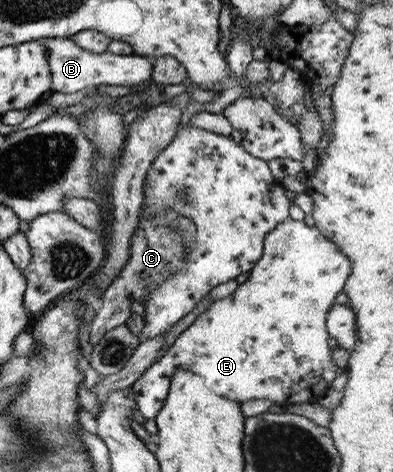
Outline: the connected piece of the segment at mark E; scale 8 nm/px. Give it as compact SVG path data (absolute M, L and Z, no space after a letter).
M288 217L283 222L277 224L277 227L273 228L265 236L262 245L262 255L248 273L249 276L245 282L238 284L237 288L229 296L212 301L202 313L198 314L194 321L179 333L179 336L175 338L169 349L151 366L147 367L147 370L142 372L142 375L131 385L135 395L136 409L139 410L139 414L143 418L154 418L158 413L158 410L163 406L163 400L165 400L168 391L170 376L172 372L175 372L175 369L180 368L189 369L191 372L201 375L204 378L205 386L216 395L238 403L253 400L254 398L263 398L271 400L276 404L281 402L319 404L320 400L325 396L326 390L330 388L331 380L338 374L336 366L332 363L332 350L327 345L328 334L325 326L325 317L327 311L335 302L335 294L343 290L344 282L349 278L349 274L351 274L349 259L339 252L339 249L335 247L333 242L321 236L314 226L306 226L302 221L298 222Z

